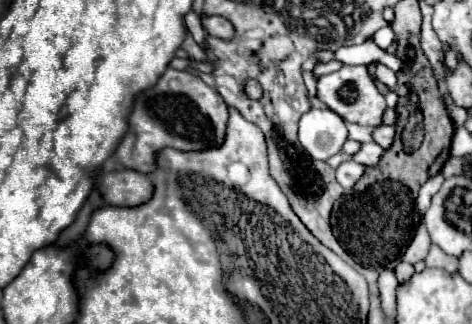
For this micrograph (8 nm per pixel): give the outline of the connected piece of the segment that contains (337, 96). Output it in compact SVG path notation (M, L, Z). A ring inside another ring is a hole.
M342 66L340 70L320 76L316 82L318 90L318 100L324 102L330 110L340 114L348 122L356 122L362 126L380 126L382 124L382 114L386 110L386 100L378 92L374 80L368 74L366 66Z

